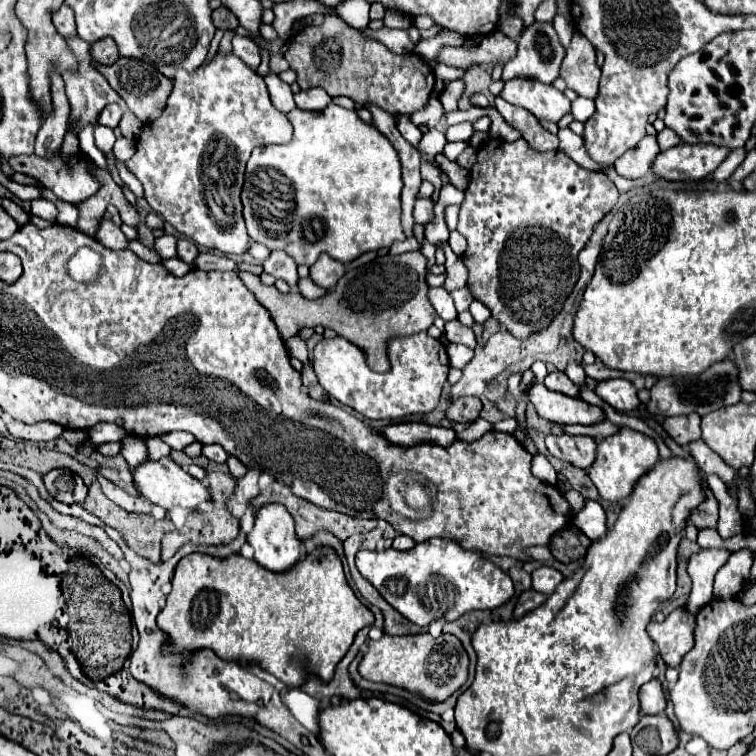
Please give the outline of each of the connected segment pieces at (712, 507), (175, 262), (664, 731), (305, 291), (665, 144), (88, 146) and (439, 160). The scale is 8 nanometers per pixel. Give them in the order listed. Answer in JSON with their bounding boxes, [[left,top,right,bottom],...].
[[691,482,719,530],[163,258,191,276],[641,714,679,754],[297,278,327,298],[657,128,681,152],[79,124,109,171],[435,154,470,190]]

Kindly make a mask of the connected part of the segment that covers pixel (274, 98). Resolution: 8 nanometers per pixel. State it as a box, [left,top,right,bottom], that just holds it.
[263,72,295,112]

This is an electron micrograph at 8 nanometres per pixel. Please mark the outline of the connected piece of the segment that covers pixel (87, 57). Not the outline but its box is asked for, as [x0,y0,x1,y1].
[63,36,119,130]

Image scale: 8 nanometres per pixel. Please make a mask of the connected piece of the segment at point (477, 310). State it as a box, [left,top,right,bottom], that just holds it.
[469,300,491,322]

